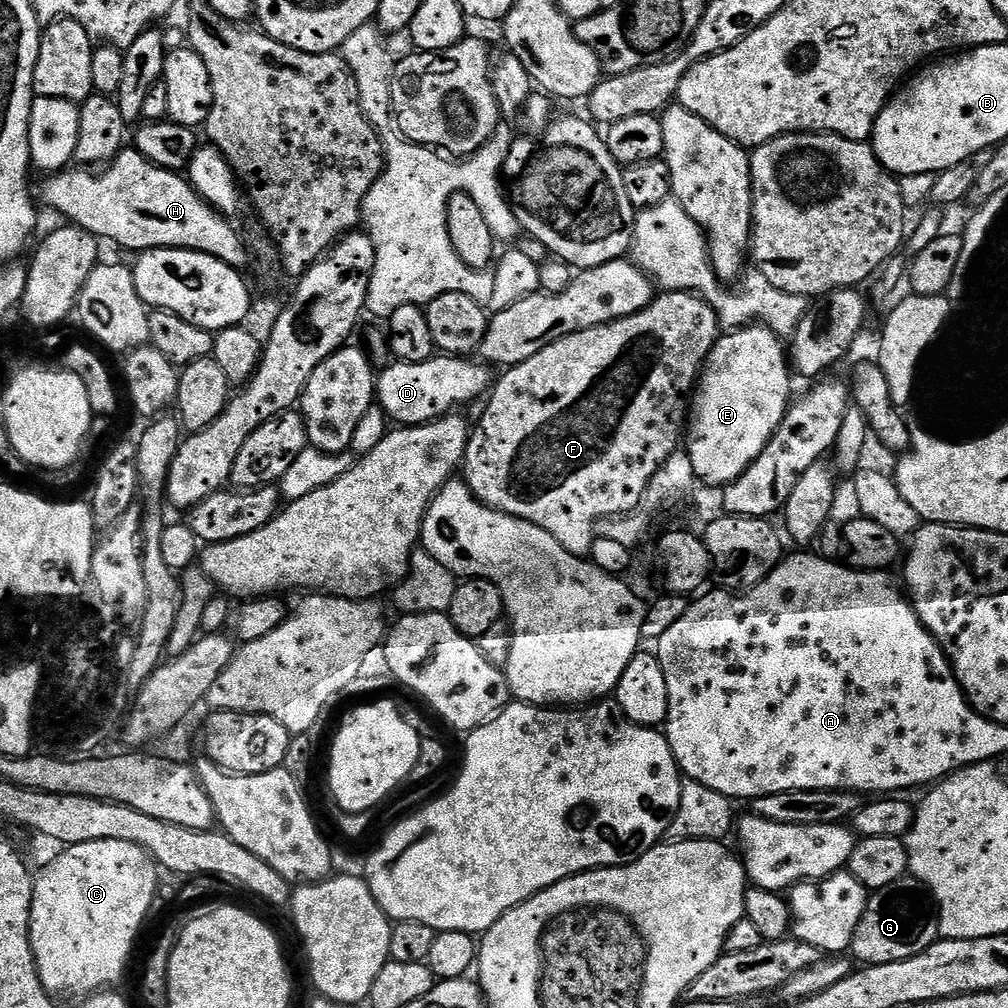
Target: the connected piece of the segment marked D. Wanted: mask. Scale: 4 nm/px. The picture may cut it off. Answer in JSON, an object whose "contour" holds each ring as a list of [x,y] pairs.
{"contour":[[[436,354],[430,360],[413,364],[392,362],[385,372],[379,373],[376,381],[378,404],[389,421],[397,425],[429,424],[431,420],[449,415],[455,409],[452,408],[455,404],[468,406],[479,401],[489,391],[494,380],[494,376],[487,370],[489,371],[483,363],[475,359],[447,354]]]}

